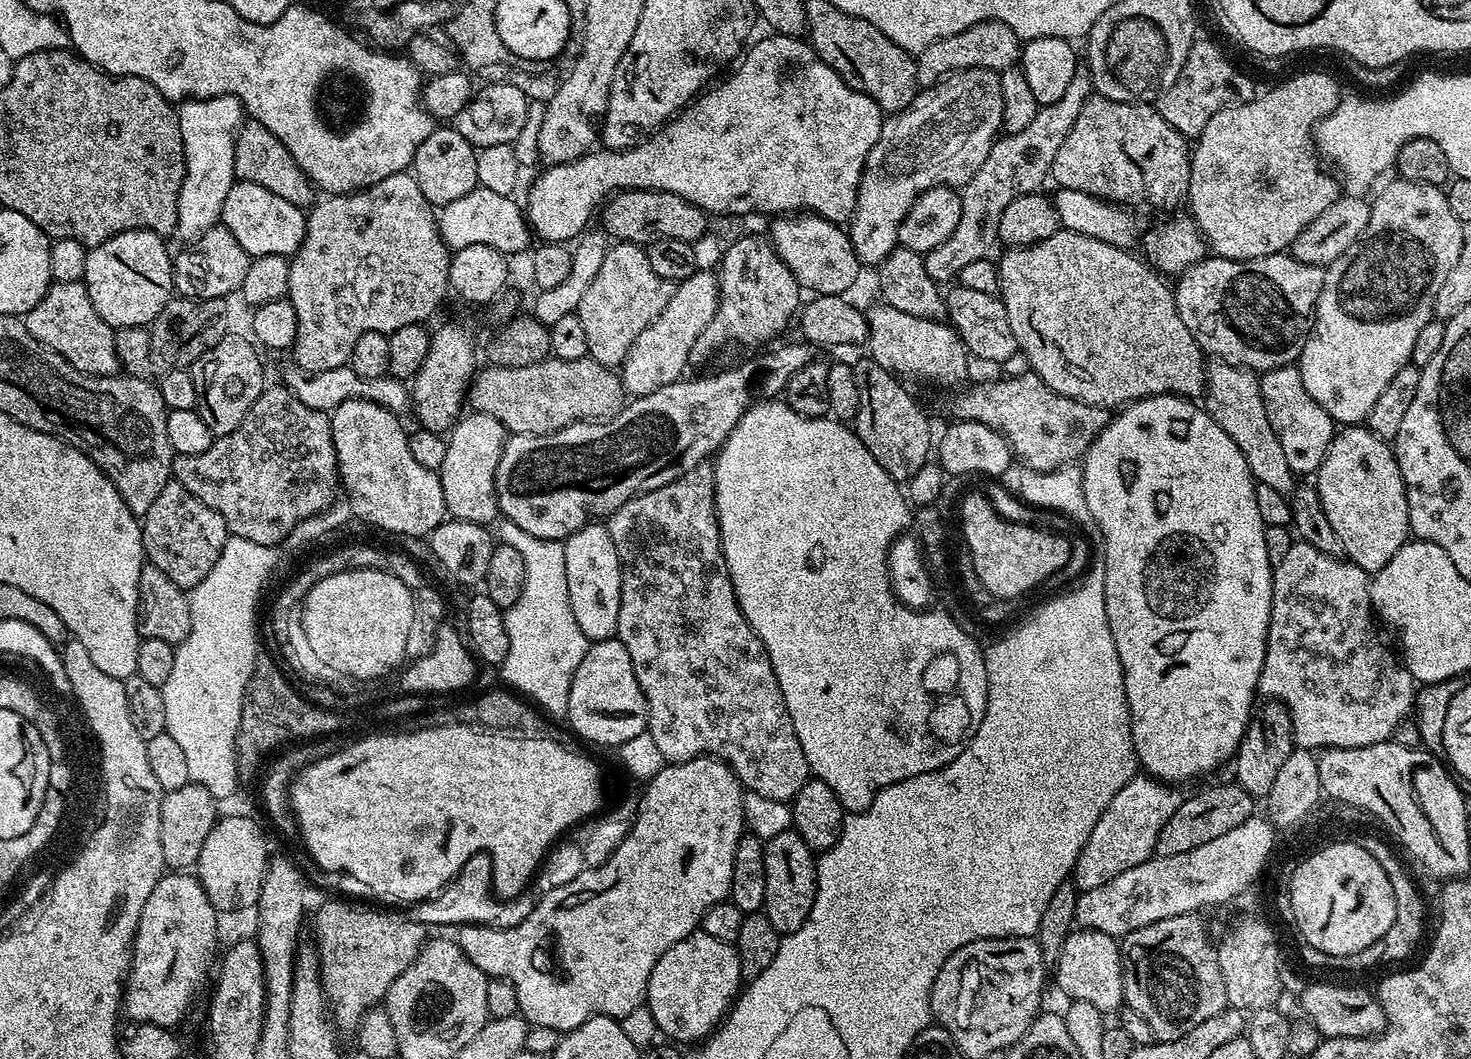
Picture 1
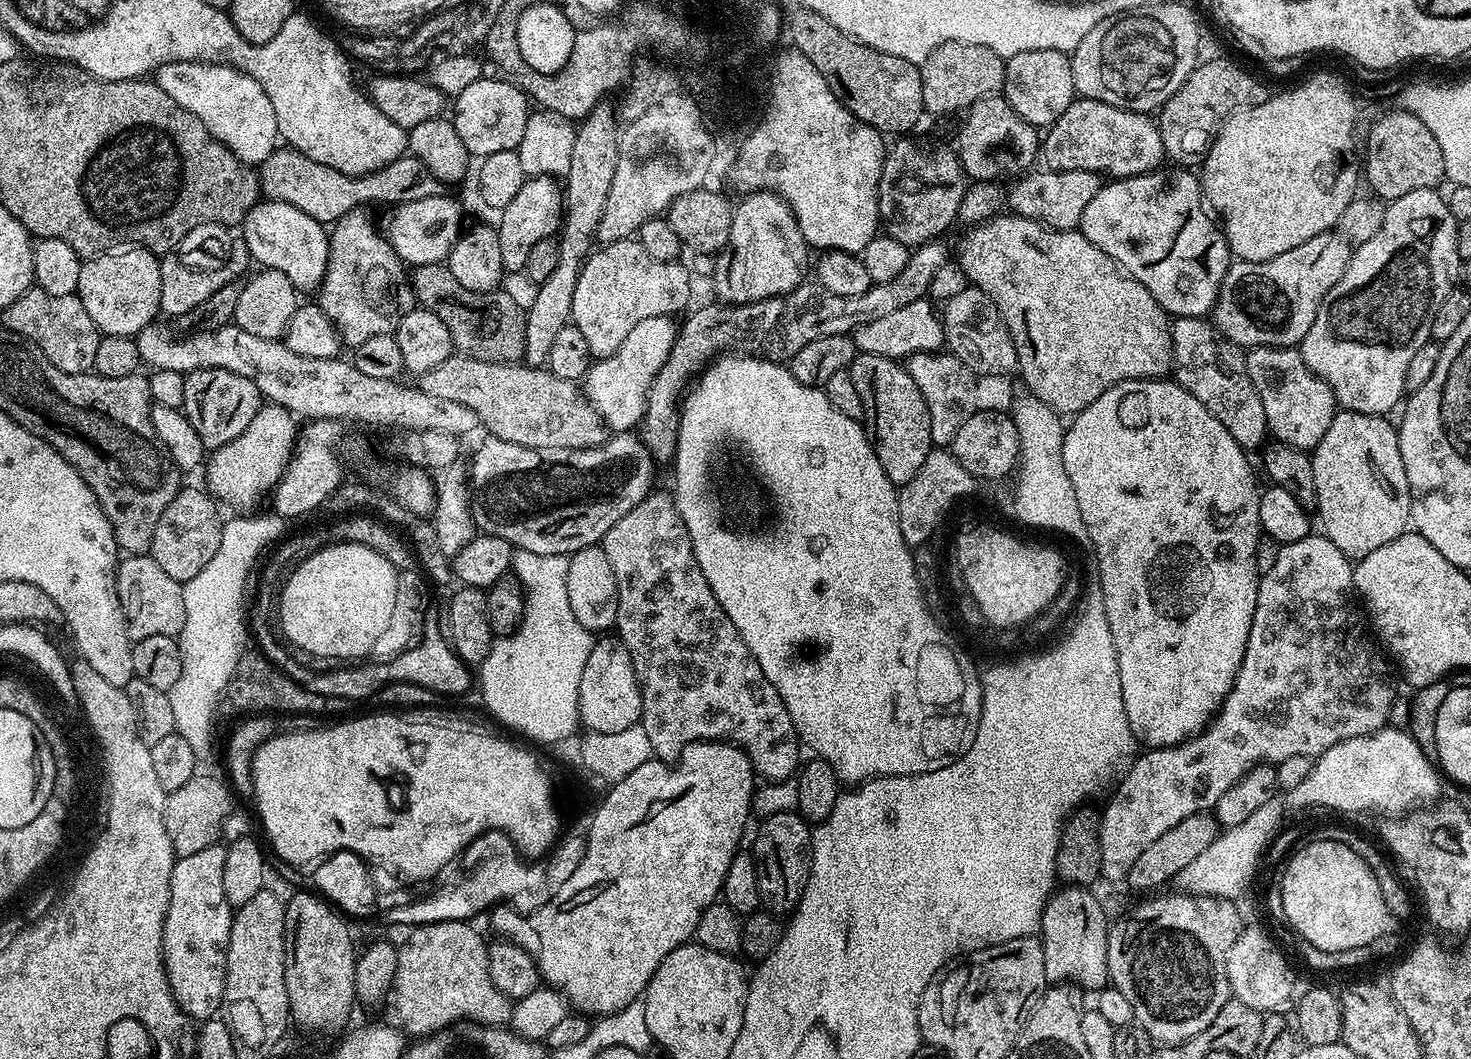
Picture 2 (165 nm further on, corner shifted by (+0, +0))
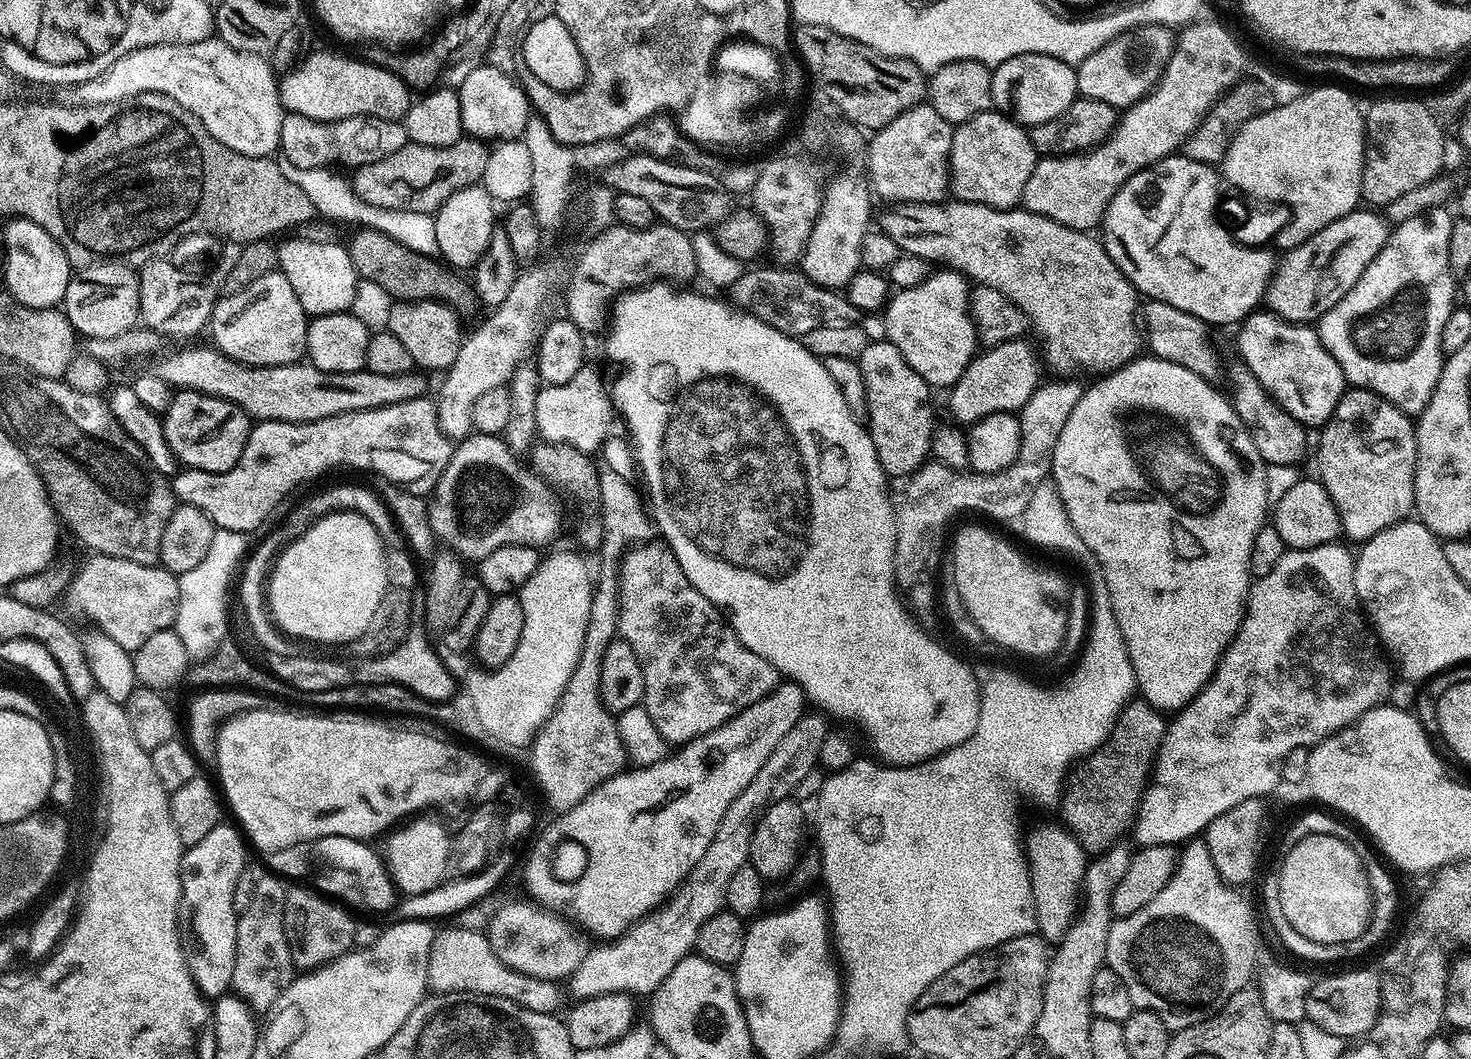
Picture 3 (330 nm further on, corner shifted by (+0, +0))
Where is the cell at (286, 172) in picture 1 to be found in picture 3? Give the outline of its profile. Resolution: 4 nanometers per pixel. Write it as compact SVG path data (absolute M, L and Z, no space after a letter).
M462 138L454 142L454 146L422 146L411 142L402 146L402 150L394 150L394 154L386 154L386 158L378 158L378 162L370 162L355 169L351 173L350 183L354 194L370 206L384 208L387 211L408 211L436 213L452 194L458 194L463 188L475 188L486 174L486 158L489 145L483 140Z

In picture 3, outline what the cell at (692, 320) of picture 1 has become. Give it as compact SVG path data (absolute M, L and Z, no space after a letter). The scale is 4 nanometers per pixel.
M585 366L570 382L541 387L536 403L536 430L549 443L569 444L592 454L602 448L613 431L612 412L614 416L614 400L609 389L604 389L599 370Z

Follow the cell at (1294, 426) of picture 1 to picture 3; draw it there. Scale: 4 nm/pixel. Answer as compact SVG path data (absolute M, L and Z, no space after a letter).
M1257 310L1242 321L1239 325L1240 333L1236 336L1236 348L1244 359L1243 367L1258 378L1258 382L1268 391L1286 410L1286 414L1293 416L1299 424L1305 426L1323 426L1334 414L1338 402L1344 397L1346 381L1344 372L1338 366L1338 362L1325 350L1320 341L1319 331L1315 327L1306 324L1291 324L1281 316L1276 316L1267 310Z

